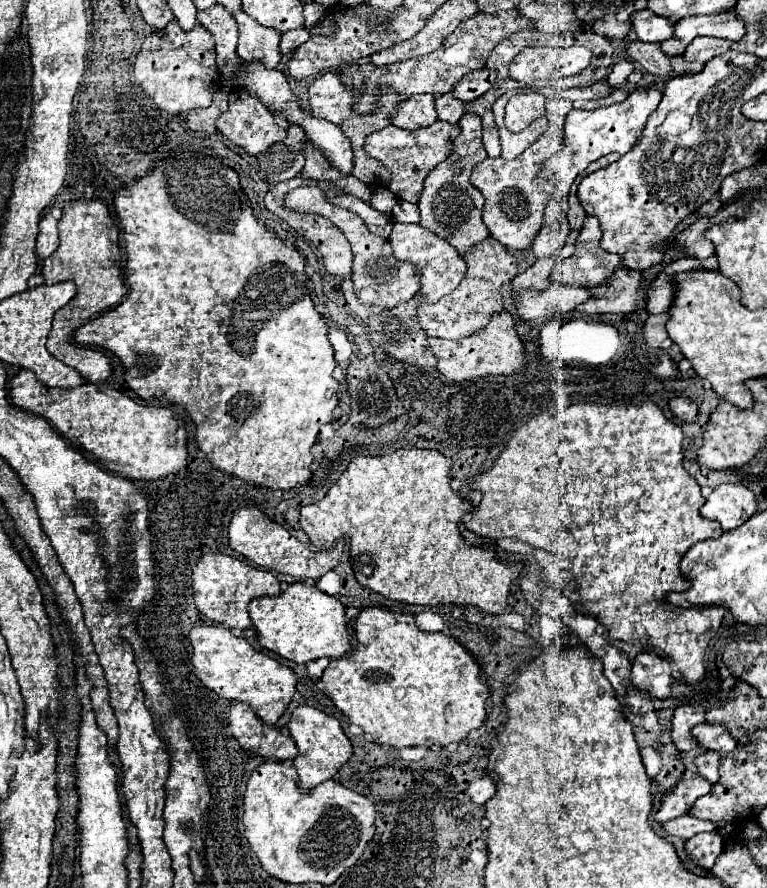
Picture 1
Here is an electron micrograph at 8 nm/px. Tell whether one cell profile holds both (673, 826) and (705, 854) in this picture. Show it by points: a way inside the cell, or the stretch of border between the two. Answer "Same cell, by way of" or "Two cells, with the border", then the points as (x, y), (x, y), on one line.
Two cells, with the border (686, 841), (690, 840), (693, 836), (696, 836), (701, 832), (712, 832), (713, 830), (717, 829)

